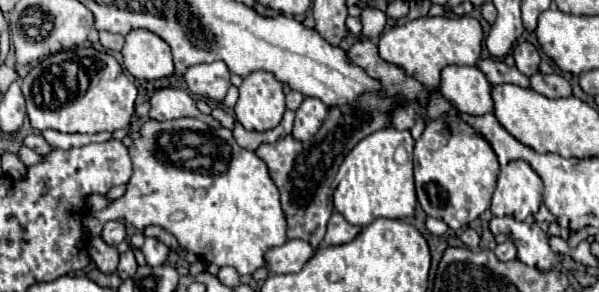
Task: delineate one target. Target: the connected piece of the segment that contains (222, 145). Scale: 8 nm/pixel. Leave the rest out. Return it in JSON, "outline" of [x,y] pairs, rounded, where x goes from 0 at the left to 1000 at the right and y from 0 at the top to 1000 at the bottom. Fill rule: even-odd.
{"outline":[[[306,401],[289,414],[245,408],[232,469],[215,497],[215,538],[222,551],[222,599],[212,627],[209,668],[185,688],[172,723],[149,723],[142,736],[145,812],[162,812],[179,757],[205,750],[209,764],[242,784],[262,771],[295,812],[299,839],[322,860],[339,901],[362,914],[386,908],[399,942],[419,942],[442,908],[442,860],[479,825],[479,764],[466,695],[466,654],[446,592],[446,565],[412,510],[402,510],[376,435],[352,435],[332,408]]]}

